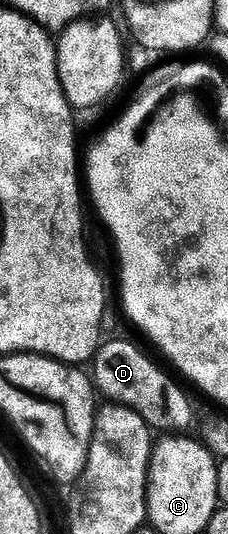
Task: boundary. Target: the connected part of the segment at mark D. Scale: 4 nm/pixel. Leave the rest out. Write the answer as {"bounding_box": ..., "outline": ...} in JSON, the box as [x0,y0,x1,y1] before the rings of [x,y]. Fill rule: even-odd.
{"bounding_box":[93,340,195,434],"outline":[[[111,340],[100,343],[99,351],[93,357],[93,384],[100,393],[107,395],[108,401],[124,404],[129,410],[141,414],[148,428],[159,434],[183,434],[187,427],[195,420],[195,408],[191,405],[189,397],[183,393],[183,388],[175,380],[170,380],[137,345],[131,340]]]}

